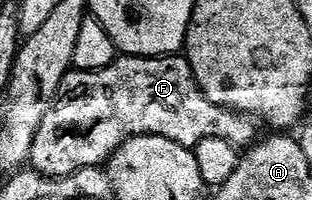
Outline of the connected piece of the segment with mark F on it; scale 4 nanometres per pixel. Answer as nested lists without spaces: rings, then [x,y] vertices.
[[[118,55],[103,70],[79,72],[70,70],[63,78],[56,101],[47,110],[47,118],[39,122],[35,142],[31,146],[29,164],[40,176],[70,176],[84,168],[101,168],[133,136],[158,136],[174,140],[179,146],[194,149],[203,138],[223,138],[238,150],[248,150],[258,143],[258,121],[245,112],[233,112],[215,106],[199,86],[184,55],[126,56]]]

